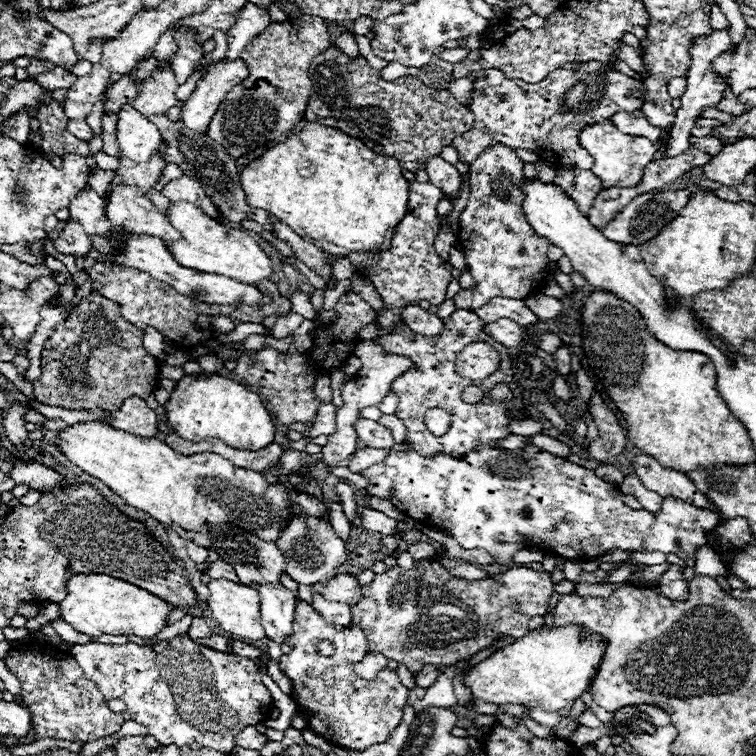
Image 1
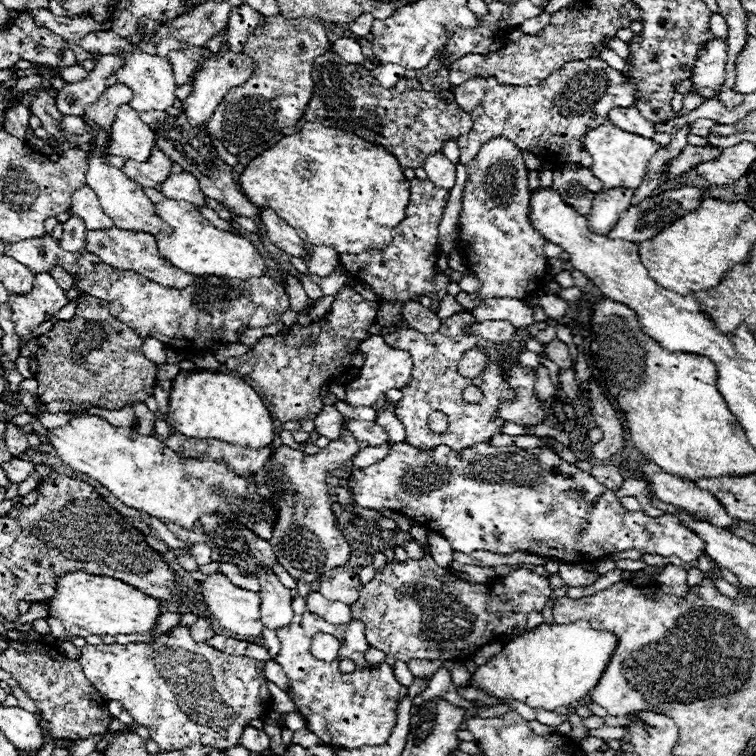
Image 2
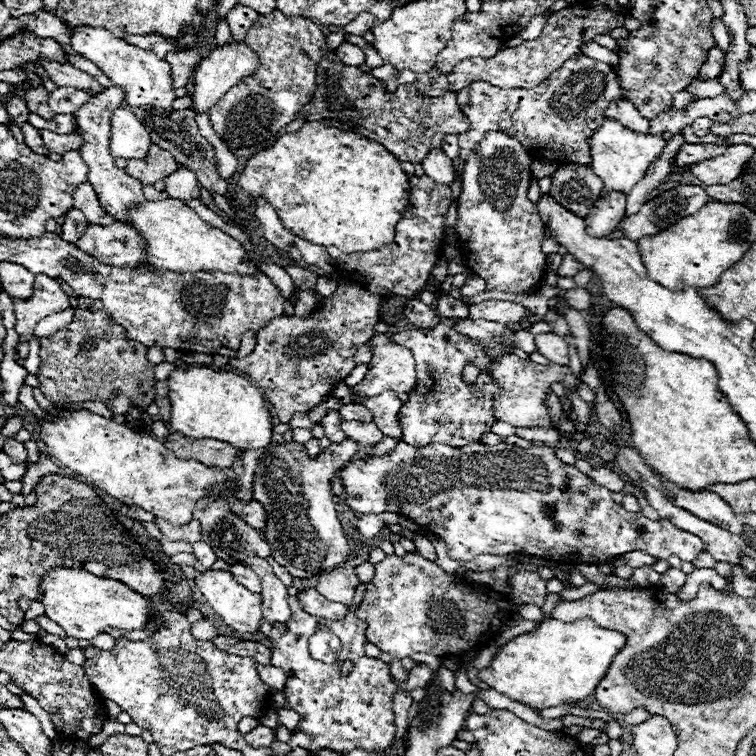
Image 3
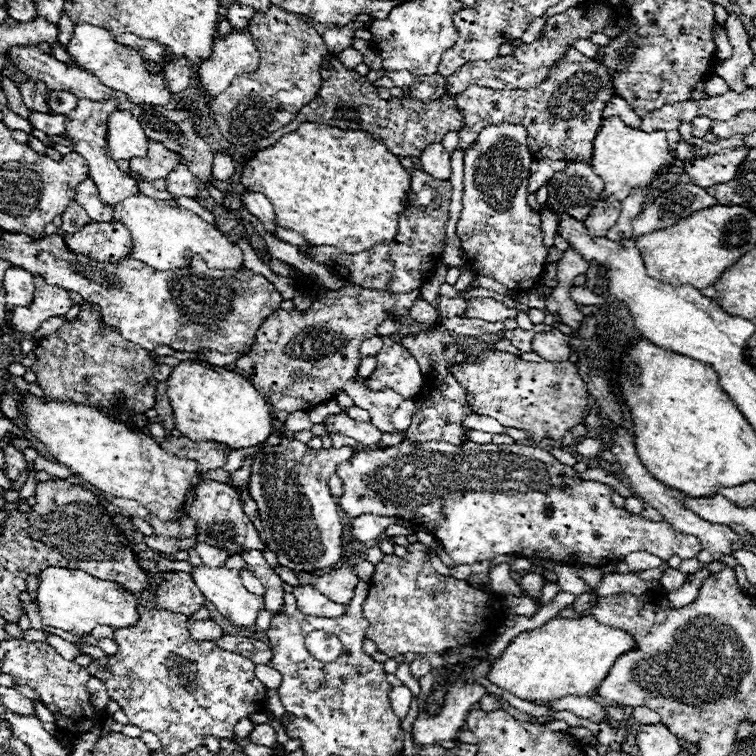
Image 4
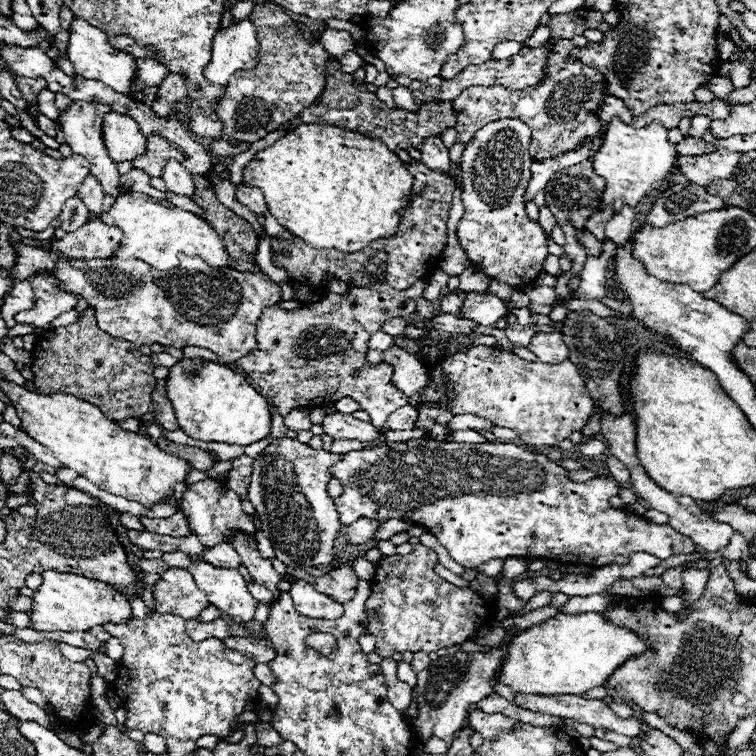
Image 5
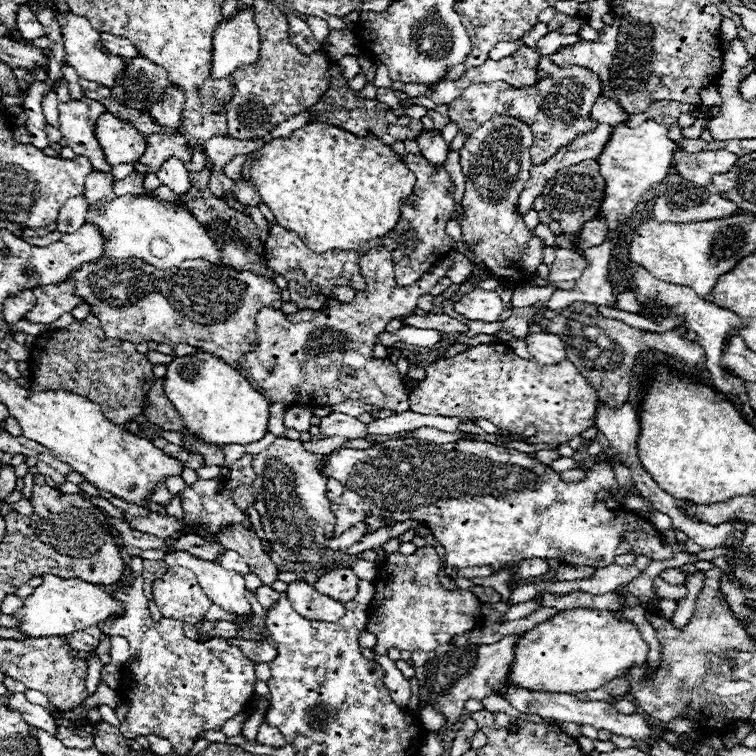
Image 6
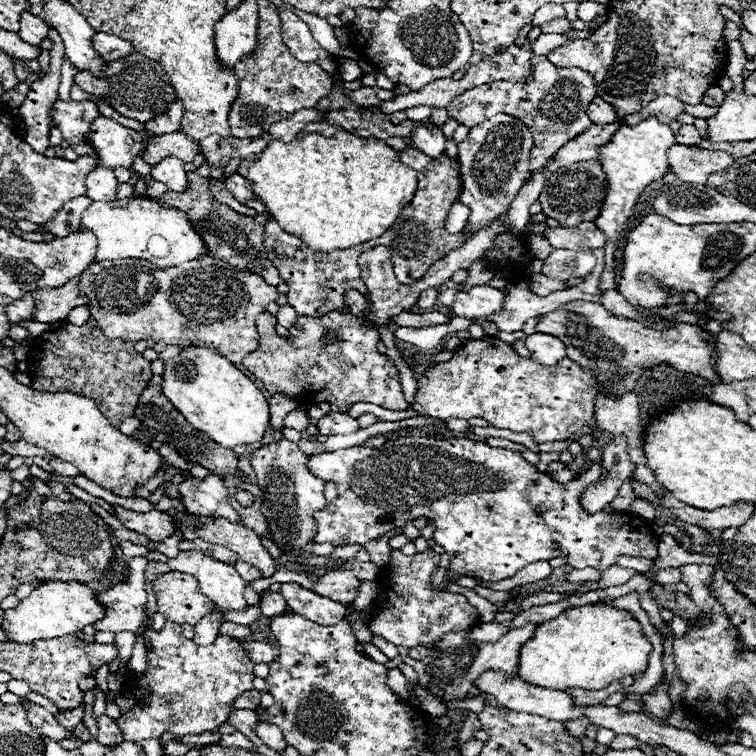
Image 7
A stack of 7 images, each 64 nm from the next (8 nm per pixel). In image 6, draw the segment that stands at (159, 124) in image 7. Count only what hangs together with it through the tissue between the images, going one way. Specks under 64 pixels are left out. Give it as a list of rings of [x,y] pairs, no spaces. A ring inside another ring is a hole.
[[[172,86],[168,88],[168,96],[160,104],[154,104],[150,108],[150,114],[156,124],[168,126],[168,128],[180,128],[180,114],[182,114],[182,104],[184,104],[184,94],[180,88]]]

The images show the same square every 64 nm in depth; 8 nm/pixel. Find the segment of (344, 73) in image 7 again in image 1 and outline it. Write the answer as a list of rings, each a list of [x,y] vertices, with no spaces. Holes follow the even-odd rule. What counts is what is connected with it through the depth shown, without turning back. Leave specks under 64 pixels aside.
[[[344,32],[342,36],[338,36],[334,40],[334,46],[338,50],[342,50],[348,58],[358,58],[360,56],[360,50],[358,50],[358,44],[354,40],[354,34],[350,34],[350,32]]]

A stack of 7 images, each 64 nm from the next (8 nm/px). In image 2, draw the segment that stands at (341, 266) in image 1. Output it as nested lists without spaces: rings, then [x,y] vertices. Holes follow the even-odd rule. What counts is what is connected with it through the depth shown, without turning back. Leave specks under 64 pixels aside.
[[[338,266],[330,276],[324,276],[324,278],[322,278],[322,282],[320,282],[320,290],[322,290],[324,296],[336,294],[336,292],[344,286],[344,282],[348,282],[348,280],[350,280],[350,276]]]

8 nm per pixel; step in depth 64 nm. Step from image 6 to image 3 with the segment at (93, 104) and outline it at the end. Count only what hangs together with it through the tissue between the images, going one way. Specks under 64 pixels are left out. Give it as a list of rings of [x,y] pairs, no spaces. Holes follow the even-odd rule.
[[[106,88],[100,96],[90,98],[86,104],[80,106],[80,110],[74,114],[74,122],[76,122],[76,134],[80,134],[84,138],[84,144],[78,148],[78,152],[82,154],[84,162],[88,164],[88,176],[86,180],[96,188],[96,194],[100,196],[100,204],[102,208],[108,208],[110,216],[116,216],[118,222],[128,222],[128,216],[124,216],[128,204],[132,202],[140,202],[144,200],[144,192],[142,192],[142,182],[136,178],[130,178],[124,170],[116,168],[114,158],[110,154],[110,116],[114,112],[114,108],[120,108],[120,104],[124,102],[124,90],[122,88]]]

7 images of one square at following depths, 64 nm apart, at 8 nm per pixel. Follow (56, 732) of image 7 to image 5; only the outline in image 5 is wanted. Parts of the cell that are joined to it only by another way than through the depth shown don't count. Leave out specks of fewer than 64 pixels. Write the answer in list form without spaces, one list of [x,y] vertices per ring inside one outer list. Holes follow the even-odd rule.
[[[4,690],[2,694],[2,702],[6,706],[8,712],[12,712],[12,716],[24,720],[24,722],[38,722],[44,728],[50,728],[50,718],[46,714],[44,708],[28,702],[22,692],[18,690]]]

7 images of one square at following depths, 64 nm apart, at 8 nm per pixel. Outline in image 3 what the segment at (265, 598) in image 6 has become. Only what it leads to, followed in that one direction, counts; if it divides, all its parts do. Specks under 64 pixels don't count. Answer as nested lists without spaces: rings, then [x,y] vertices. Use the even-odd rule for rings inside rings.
[[[234,564],[230,570],[234,572],[236,580],[238,580],[244,588],[248,588],[248,590],[252,590],[252,592],[260,592],[260,578],[258,578],[248,566],[244,566],[244,564]]]

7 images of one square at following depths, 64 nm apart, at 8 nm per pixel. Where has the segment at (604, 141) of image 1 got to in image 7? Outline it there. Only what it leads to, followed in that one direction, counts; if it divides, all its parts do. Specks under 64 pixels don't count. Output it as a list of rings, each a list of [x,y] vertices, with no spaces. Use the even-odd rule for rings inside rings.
[[[650,116],[646,120],[642,120],[636,126],[620,126],[616,136],[600,150],[598,160],[602,162],[602,168],[606,170],[608,176],[608,194],[604,200],[604,208],[600,212],[600,216],[596,218],[596,226],[600,228],[600,232],[606,236],[606,244],[604,244],[604,272],[600,276],[600,292],[604,294],[606,290],[616,288],[616,266],[614,266],[614,252],[618,248],[618,242],[622,238],[626,220],[632,214],[632,208],[638,200],[638,196],[642,194],[642,190],[662,178],[668,172],[668,148],[676,144],[676,136],[672,134],[668,124],[662,124],[658,118]]]

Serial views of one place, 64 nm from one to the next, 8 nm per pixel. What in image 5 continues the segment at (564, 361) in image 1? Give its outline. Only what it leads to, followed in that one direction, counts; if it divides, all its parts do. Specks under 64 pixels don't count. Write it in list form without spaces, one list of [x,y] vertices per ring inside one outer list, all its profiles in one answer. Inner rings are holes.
[[[536,332],[528,344],[528,350],[538,356],[540,362],[562,362],[568,358],[568,348],[560,332]]]

